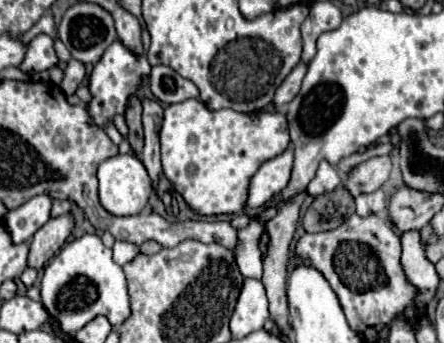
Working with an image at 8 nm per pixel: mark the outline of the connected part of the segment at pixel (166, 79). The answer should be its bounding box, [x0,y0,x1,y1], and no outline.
[149,65,199,105]

